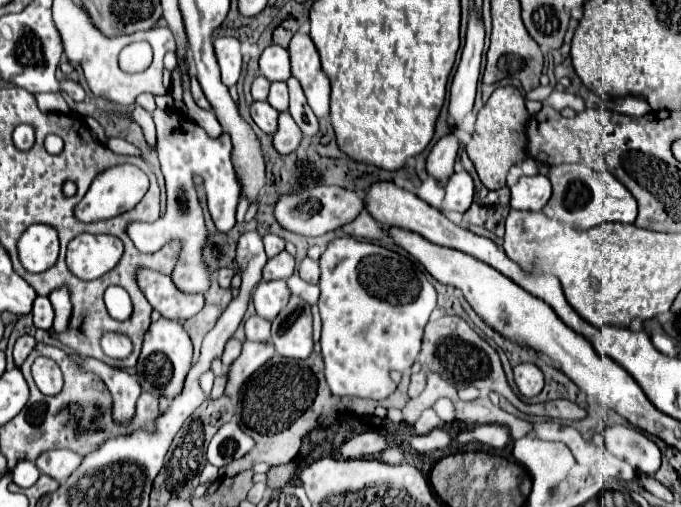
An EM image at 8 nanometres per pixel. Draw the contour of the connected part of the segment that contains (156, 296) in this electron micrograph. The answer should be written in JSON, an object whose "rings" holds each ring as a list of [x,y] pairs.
{"rings":[[[147,268],[137,272],[137,283],[147,302],[163,318],[191,318],[203,308],[203,294],[183,294],[175,290],[169,276]]]}

